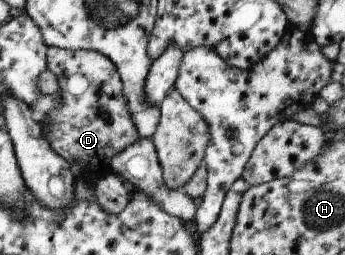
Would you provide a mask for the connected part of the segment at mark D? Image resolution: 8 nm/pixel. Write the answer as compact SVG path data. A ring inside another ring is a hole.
M46 46L46 48L47 70L55 75L57 85L59 85L59 91L57 91L59 105L53 107L38 121L42 136L49 147L57 155L60 155L69 166L73 161L79 161L79 171L75 173L75 178L82 181L83 185L93 187L98 179L109 175L109 173L114 173L109 166L109 159L117 157L117 153L121 149L131 147L138 138L133 121L131 121L131 115L125 105L125 99L121 95L119 74L115 71L113 63L97 51L87 51L87 49L69 51L69 49L53 46ZM43 125L49 125L49 131L43 131Z

